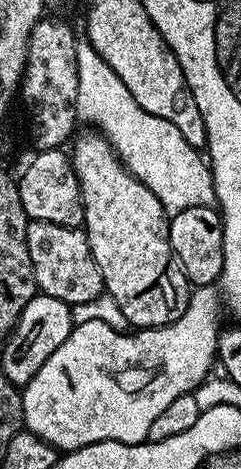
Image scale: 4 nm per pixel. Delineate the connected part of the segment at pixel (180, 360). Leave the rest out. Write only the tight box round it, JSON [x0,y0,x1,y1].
[20,286,222,453]

